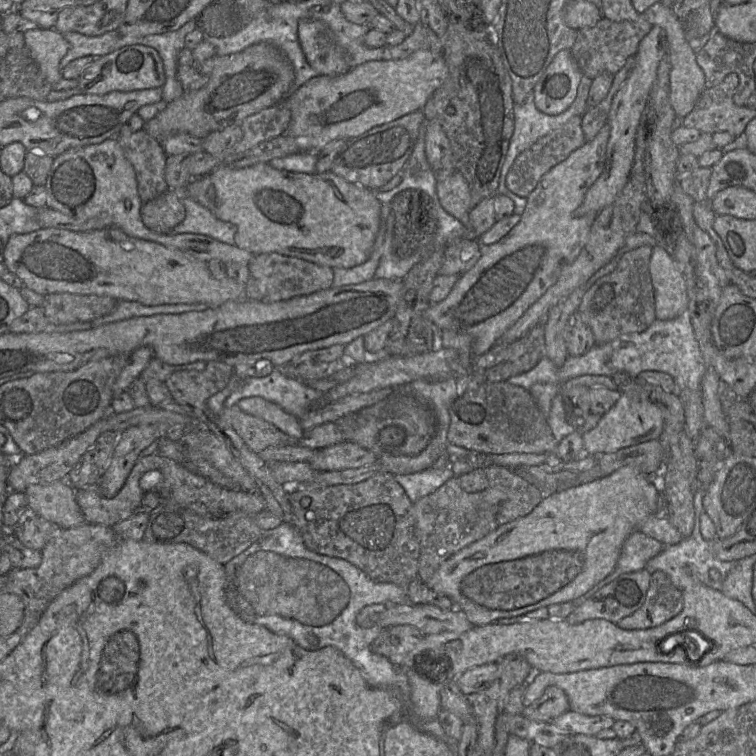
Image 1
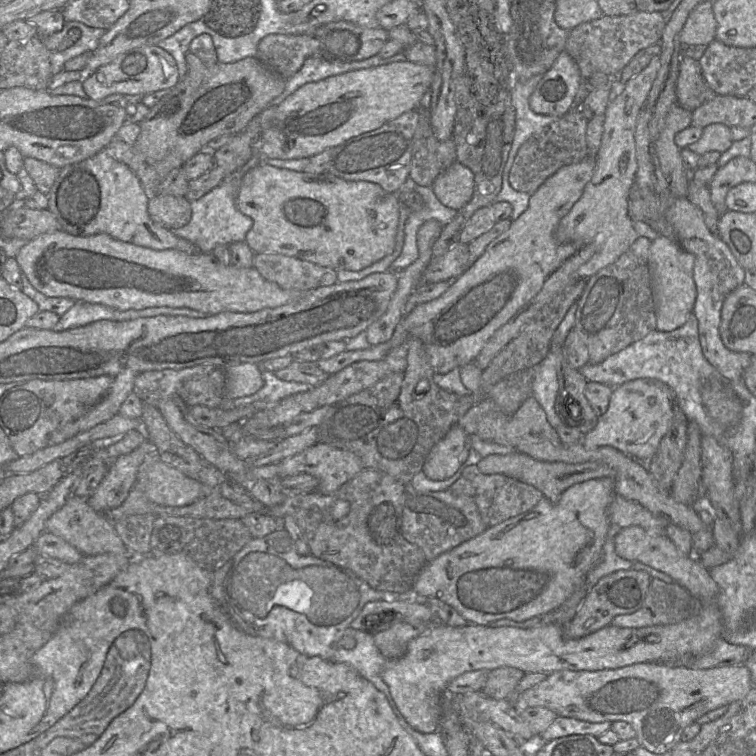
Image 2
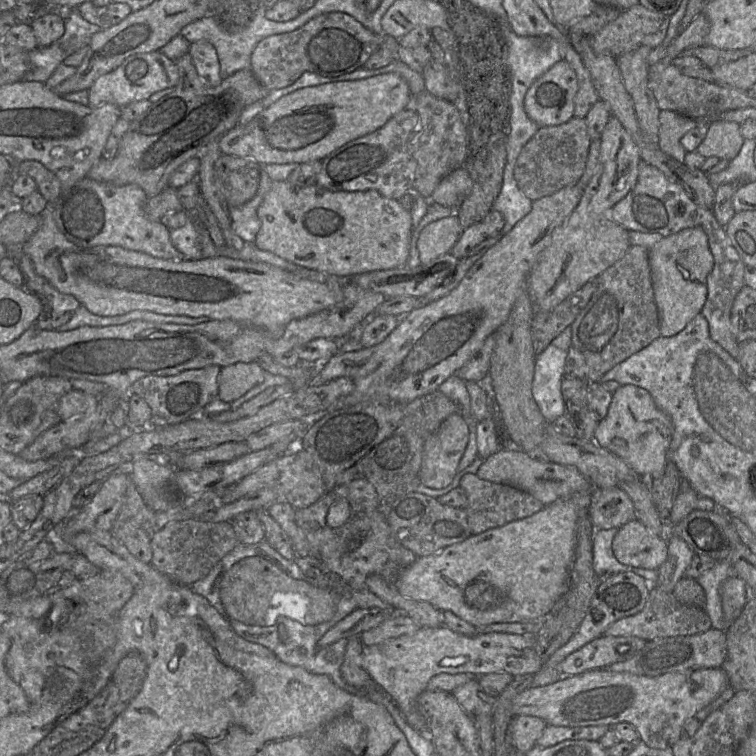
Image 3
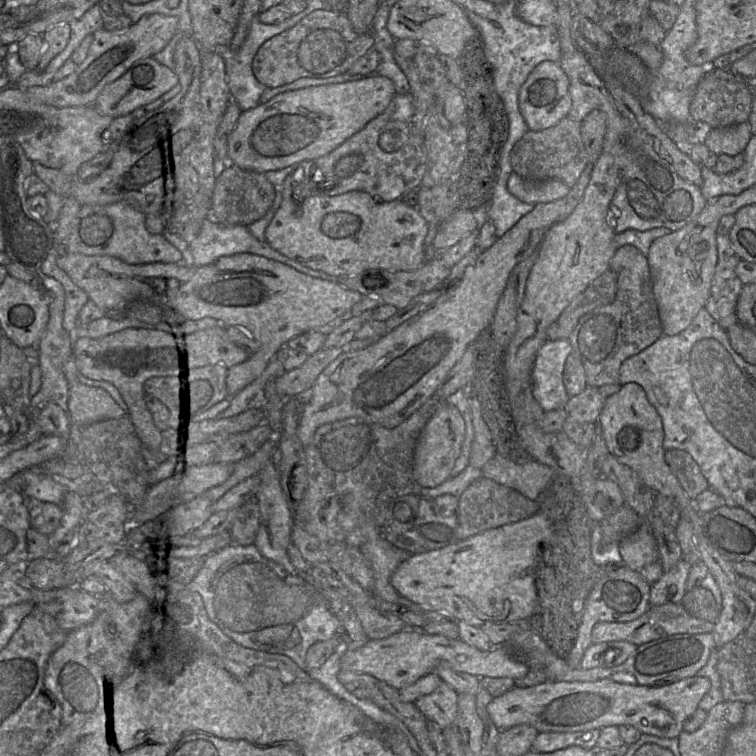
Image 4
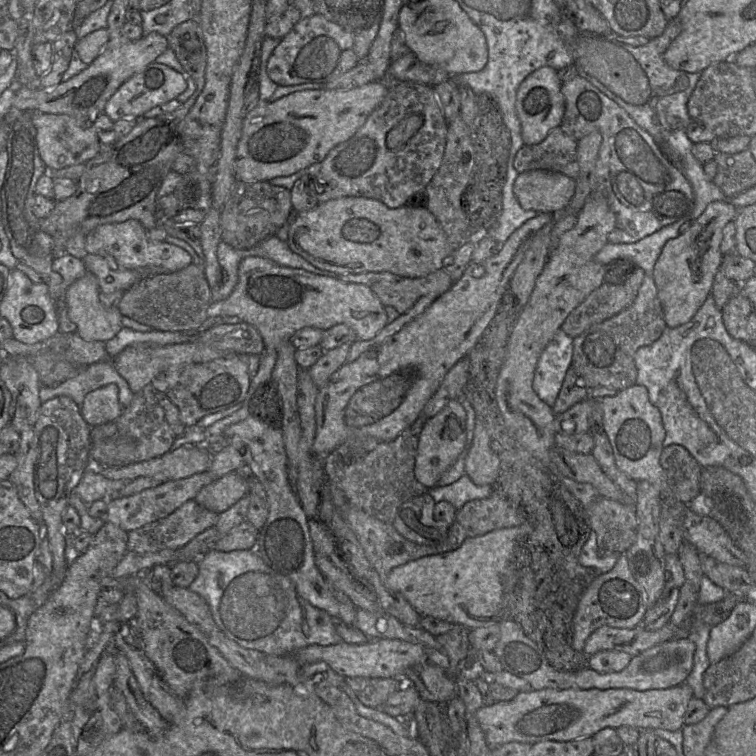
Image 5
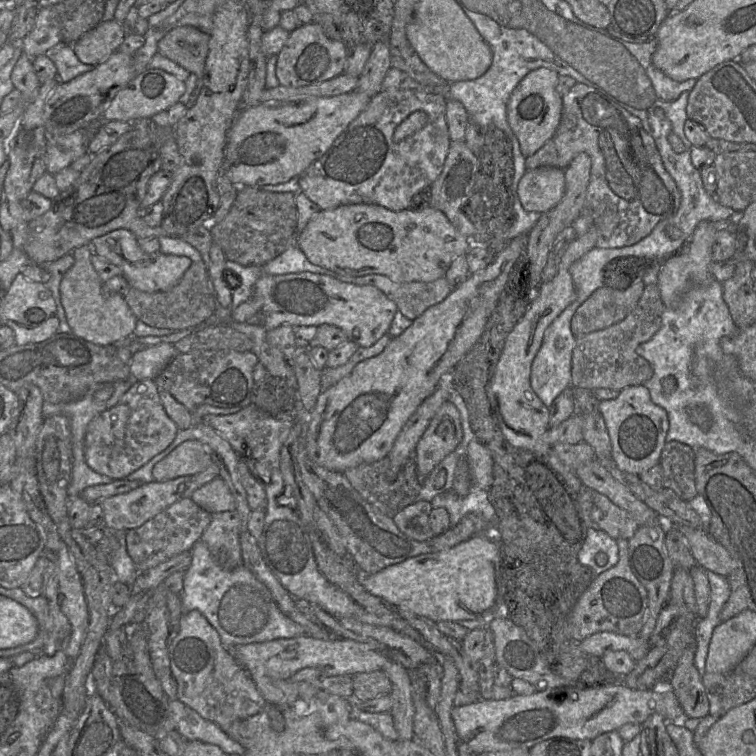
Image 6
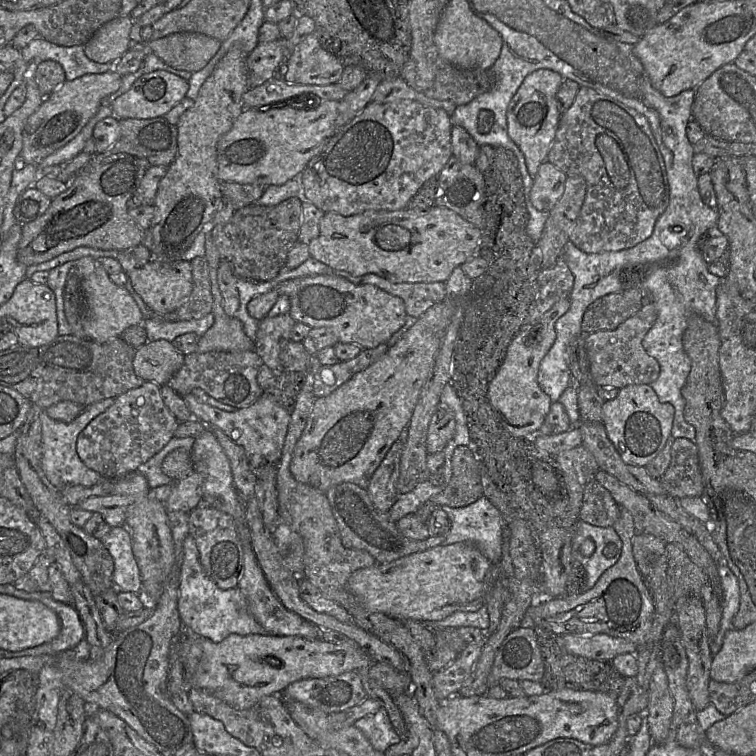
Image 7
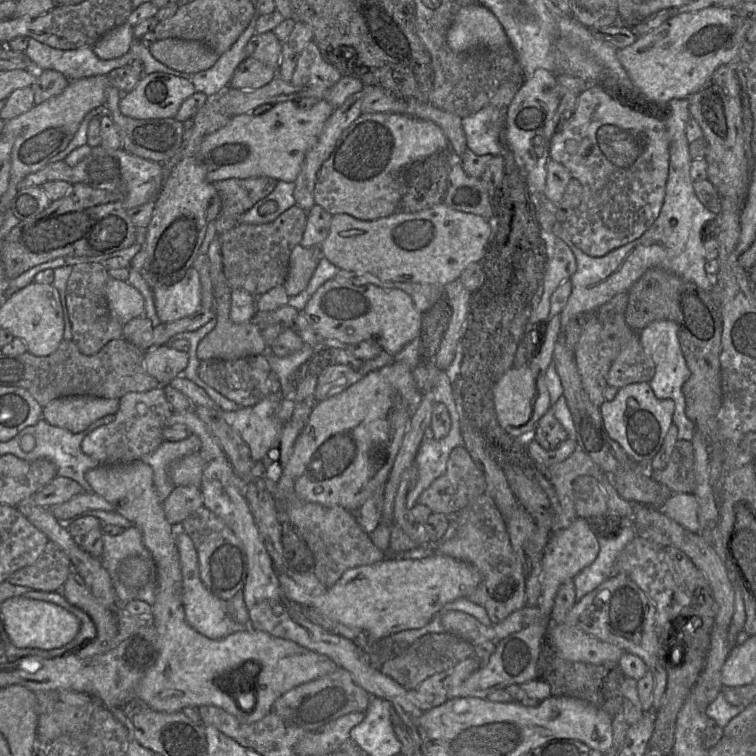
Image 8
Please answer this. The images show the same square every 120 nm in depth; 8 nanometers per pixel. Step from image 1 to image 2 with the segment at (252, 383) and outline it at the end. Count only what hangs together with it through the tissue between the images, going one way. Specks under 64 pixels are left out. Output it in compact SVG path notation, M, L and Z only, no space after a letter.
M263 370L262 378L264 380L263 387L252 395L238 397L232 400L233 407L242 407L252 404L255 405L257 409L260 409L267 405L277 403L288 396L305 392L311 388L311 386L305 383L281 380L271 371Z

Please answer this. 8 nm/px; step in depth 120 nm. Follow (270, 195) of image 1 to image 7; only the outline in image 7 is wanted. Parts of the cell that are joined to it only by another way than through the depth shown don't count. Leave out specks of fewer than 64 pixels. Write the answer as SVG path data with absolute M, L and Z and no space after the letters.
M433 205L429 209L369 210L351 216L327 212L320 221L319 236L312 239L308 247L310 256L315 260L353 276L373 273L395 283L431 283L446 282L456 267L476 255L481 236L481 230L458 213Z

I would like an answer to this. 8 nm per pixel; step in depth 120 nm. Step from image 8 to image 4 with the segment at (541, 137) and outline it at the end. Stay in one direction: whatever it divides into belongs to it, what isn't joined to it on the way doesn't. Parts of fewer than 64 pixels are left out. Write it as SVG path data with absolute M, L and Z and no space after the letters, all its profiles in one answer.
M553 61L537 65L519 91L519 110L530 131L540 131L556 125L568 116L571 105L568 77L560 64Z

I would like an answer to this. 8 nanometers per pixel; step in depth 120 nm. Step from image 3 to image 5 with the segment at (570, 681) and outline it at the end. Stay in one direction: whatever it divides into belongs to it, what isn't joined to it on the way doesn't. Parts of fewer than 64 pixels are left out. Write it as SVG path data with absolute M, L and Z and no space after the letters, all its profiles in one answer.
M687 683L667 689L651 689L638 691L629 688L609 689L554 689L545 688L529 692L519 692L509 701L496 701L492 705L484 705L476 712L476 719L485 733L486 741L492 748L510 742L535 744L546 740L572 741L584 737L593 737L604 728L631 726L639 730L665 729L677 731L683 728L684 715L691 698L692 688Z

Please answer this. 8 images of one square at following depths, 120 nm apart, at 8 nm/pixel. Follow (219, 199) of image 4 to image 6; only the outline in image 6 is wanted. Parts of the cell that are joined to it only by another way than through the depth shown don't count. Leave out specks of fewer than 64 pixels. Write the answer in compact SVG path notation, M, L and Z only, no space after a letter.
M239 187L227 216L210 224L213 242L221 247L227 260L242 266L263 266L282 254L289 246L295 245L294 234L298 217L295 196L290 192L269 192L260 187Z

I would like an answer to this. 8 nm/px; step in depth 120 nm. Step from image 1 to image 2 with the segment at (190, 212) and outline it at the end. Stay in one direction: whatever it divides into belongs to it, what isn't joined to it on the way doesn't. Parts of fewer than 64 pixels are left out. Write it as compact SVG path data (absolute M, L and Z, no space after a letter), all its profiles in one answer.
M236 171L227 176L219 186L203 197L190 201L192 216L189 223L176 230L171 230L178 237L193 243L200 253L209 254L218 245L227 245L245 240L247 232L253 226L253 220L239 211L236 196L242 176L245 172Z

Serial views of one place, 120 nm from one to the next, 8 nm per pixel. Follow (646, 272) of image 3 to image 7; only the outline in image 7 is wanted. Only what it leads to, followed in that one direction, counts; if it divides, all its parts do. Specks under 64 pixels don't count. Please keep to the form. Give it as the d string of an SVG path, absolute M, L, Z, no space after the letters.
M645 299L641 309L611 330L602 330L584 335L584 347L589 363L589 372L594 384L599 387L621 389L627 385L654 382L660 373L656 359L646 353L642 341L654 325L657 311L651 299Z

